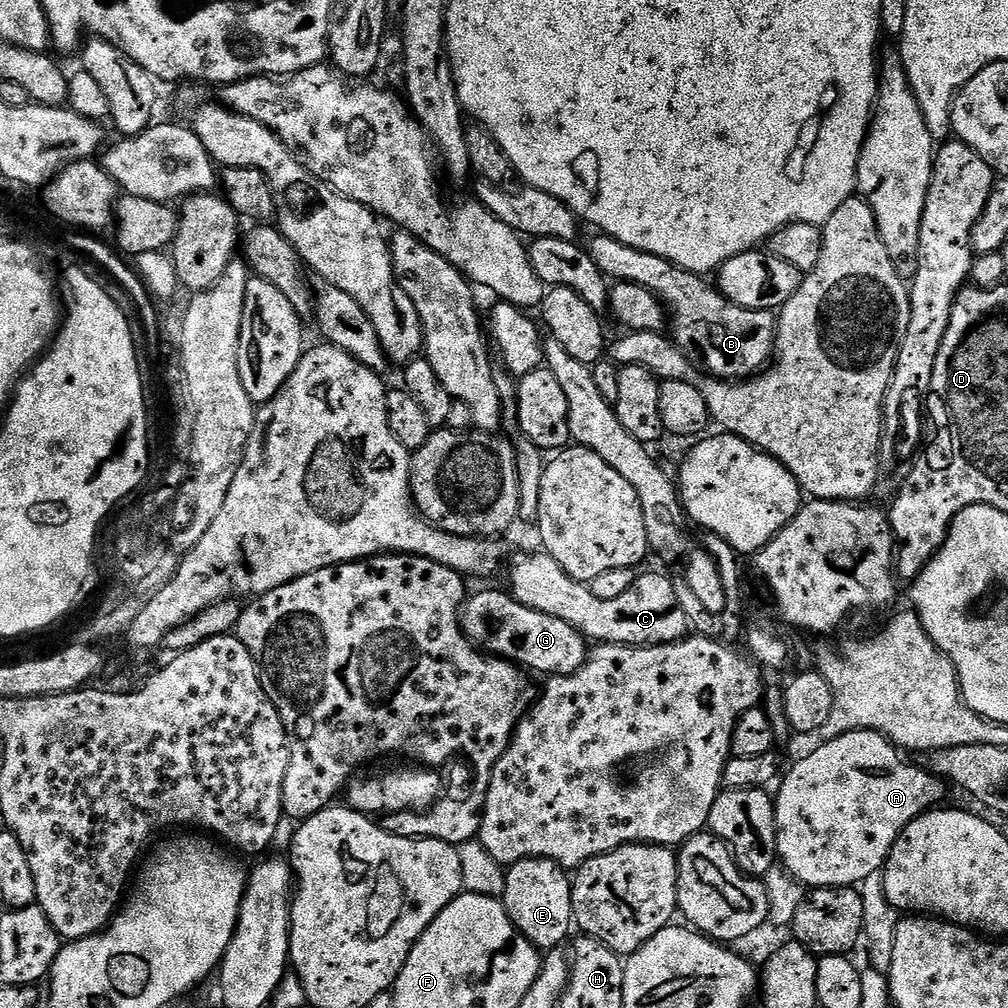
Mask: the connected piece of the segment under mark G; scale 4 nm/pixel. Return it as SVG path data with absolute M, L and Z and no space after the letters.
M507 591L480 592L473 600L471 597L462 609L462 627L465 636L473 644L484 646L488 640L487 651L491 655L499 656L502 660L513 661L529 673L545 672L545 677L548 678L574 674L584 665L590 651L589 641L585 640L581 632L574 630L570 622L562 622L562 618L550 618L550 614L542 614L538 610L530 610L530 606L522 606L522 602L518 602Z

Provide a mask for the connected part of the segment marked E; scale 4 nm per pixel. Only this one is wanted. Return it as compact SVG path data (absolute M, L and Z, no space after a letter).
M530 858L519 860L505 871L506 890L503 894L505 908L508 909L514 926L535 948L551 950L565 942L568 931L573 931L572 880L569 873L553 860Z

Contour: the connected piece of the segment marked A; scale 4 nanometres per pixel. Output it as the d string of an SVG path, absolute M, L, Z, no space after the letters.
M870 730L847 732L838 738L826 740L817 743L817 745L817 748L809 756L802 757L789 770L788 777L786 777L786 772L783 779L779 781L778 789L780 788L780 793L775 793L774 796L774 803L776 805L776 855L784 871L797 883L807 886L809 889L851 888L853 886L859 886L874 871L883 869L884 863L888 860L890 850L898 838L898 834L902 834L902 830L906 830L906 826L910 822L914 822L914 818L918 818L924 812L933 811L943 801L940 799L944 796L946 784L940 777L932 775L927 767L921 766L921 768L915 768L914 765L907 764L903 760L905 757L902 755L901 749L897 748L892 741L887 740L880 732L871 732Z

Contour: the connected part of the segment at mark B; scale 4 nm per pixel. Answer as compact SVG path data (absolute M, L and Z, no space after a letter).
M596 234L586 251L609 281L637 284L653 292L670 313L671 339L679 348L693 348L704 359L703 367L711 375L733 382L746 380L773 359L778 320L772 312L738 306L726 299L719 287L711 288L703 275L682 270L666 258L626 246L612 236Z

